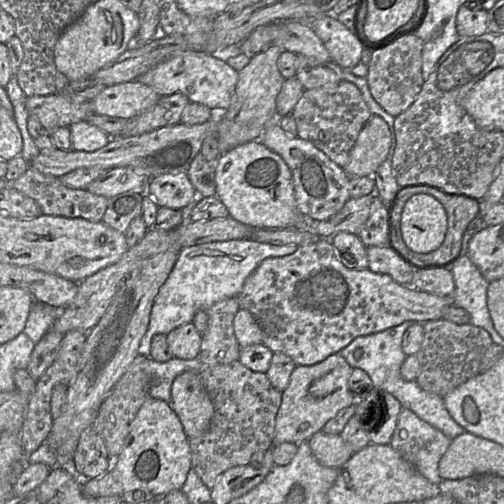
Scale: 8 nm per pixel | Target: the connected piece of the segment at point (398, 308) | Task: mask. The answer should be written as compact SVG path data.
M322 238L315 243L299 246L291 255L263 260L246 279L238 299L241 309L248 310L260 326L263 344L273 352L286 354L297 366L303 366L317 364L339 353L358 336L381 332L405 321L423 323L442 319L444 309L453 305L449 297L408 287L386 274L345 267L331 241Z

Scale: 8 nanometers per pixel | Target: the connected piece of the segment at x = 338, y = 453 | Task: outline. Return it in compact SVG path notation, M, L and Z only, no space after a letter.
M319 431L308 440L313 455L320 464L340 469L353 455L353 450L342 437Z

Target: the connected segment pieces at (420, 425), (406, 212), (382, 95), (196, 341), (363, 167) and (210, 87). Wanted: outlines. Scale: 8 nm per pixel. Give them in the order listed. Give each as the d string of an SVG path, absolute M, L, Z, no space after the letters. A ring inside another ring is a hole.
M403 408L390 445L428 481L438 486L442 481L438 470L439 461L451 441L414 412Z
M415 195L403 205L399 229L401 240L408 249L423 254L435 251L445 239L446 211L436 198Z
M415 34L372 53L366 80L375 101L393 117L407 110L423 87L422 50L423 41Z
M189 322L168 333L167 342L173 357L192 360L200 355L202 334Z
M372 115L360 131L343 170L349 177L373 176L387 159L391 144L387 123Z
M186 50L160 62L134 81L150 86L161 97L182 93L190 102L205 105L215 113L219 113L227 110L231 104L238 73L221 59L221 56Z

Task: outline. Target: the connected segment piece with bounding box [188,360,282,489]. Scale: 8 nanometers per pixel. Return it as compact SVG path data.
M238 360L224 365L204 366L201 377L212 399L214 414L208 430L188 441L192 468L212 489L226 470L249 464L255 452L266 451L272 446L282 392L273 387L266 373L255 372Z

